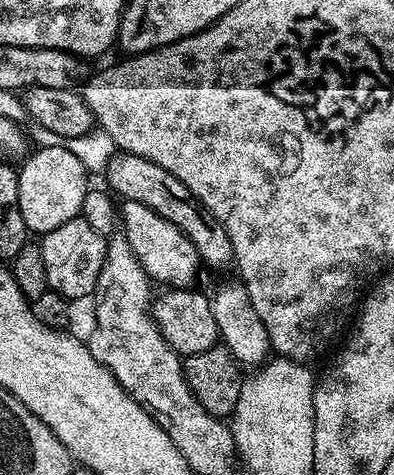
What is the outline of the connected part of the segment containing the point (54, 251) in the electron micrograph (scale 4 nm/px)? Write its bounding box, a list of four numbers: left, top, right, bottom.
[38,216,108,302]

